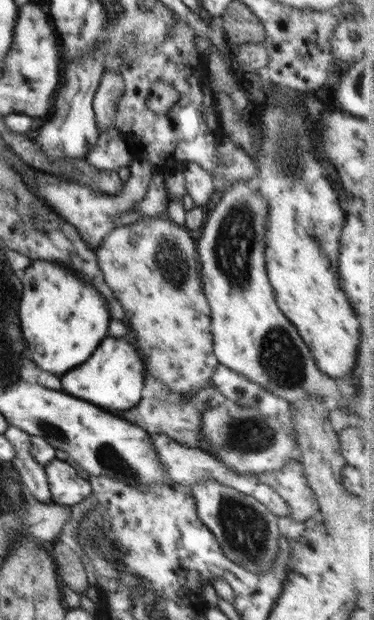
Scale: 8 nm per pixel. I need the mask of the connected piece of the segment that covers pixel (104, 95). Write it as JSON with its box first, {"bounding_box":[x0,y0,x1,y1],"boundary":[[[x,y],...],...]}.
{"bounding_box":[93,72,125,136],"boundary":[[[115,72],[103,73],[93,98],[95,122],[97,123],[99,136],[114,128],[113,120],[116,114],[117,102],[124,91],[125,82],[120,74]]]}

